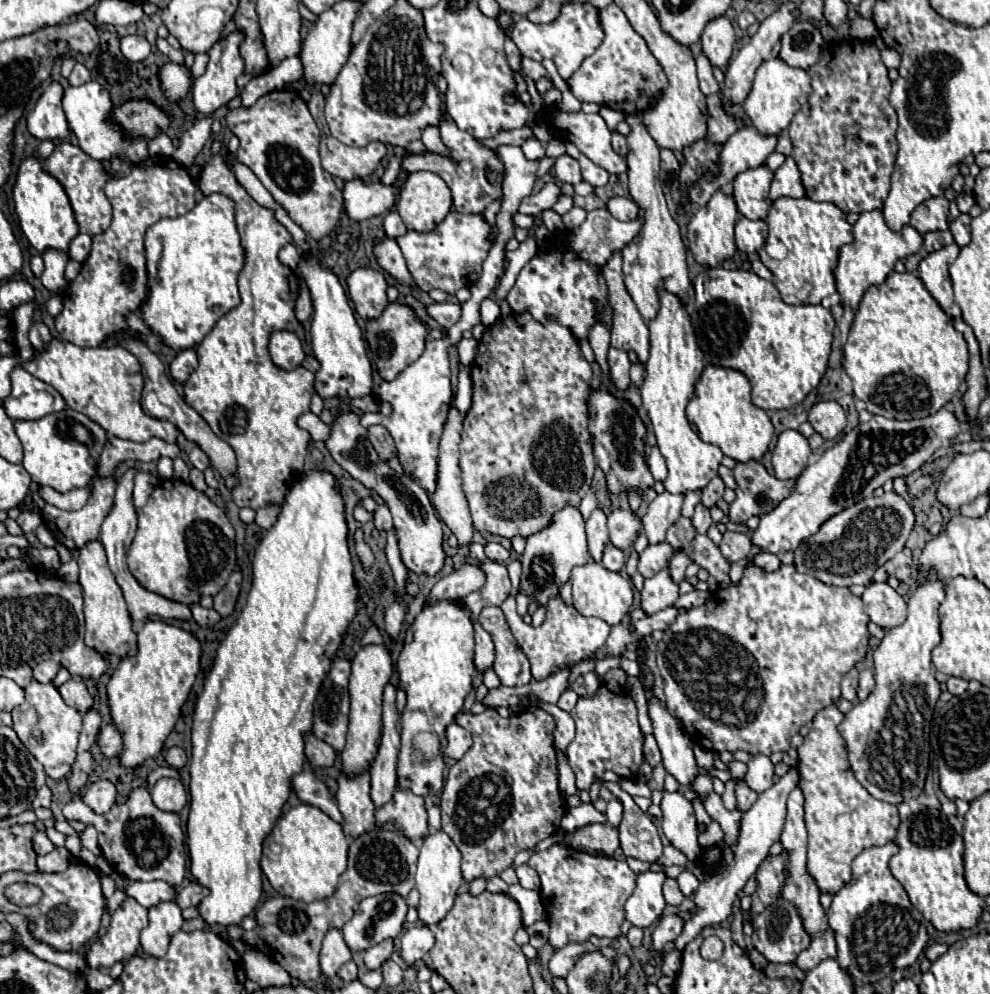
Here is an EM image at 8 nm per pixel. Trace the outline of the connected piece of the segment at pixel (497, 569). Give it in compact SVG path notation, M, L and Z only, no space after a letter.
M485 559L485 561L477 561L477 565L481 565L481 569L485 569L487 581L479 591L465 597L465 605L471 609L475 619L479 617L483 607L487 607L487 605L499 607L505 601L505 597L511 593L511 581L507 575L507 567L503 563Z

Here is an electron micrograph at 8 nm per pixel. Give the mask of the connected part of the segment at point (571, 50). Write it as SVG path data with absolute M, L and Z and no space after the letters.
M569 3L561 9L561 15L549 25L535 25L535 23L527 21L525 17L517 19L511 25L509 37L515 41L515 45L523 57L529 57L529 59L549 57L549 59L553 59L559 69L559 75L567 81L579 69L581 61L585 57L589 57L601 45L603 29L599 25L599 13L591 3L585 3L585 5Z

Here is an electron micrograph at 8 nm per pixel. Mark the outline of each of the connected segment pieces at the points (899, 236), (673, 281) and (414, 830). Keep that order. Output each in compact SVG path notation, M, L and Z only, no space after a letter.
M879 209L861 213L857 223L853 225L853 235L855 235L855 241L841 247L839 263L835 267L835 281L837 281L837 291L841 295L841 303L849 305L851 309L857 309L865 289L871 285L883 283L889 271L893 271L895 261L917 253L919 247L923 245L923 237L911 225L905 225L905 237L901 231L899 233L891 231Z
M627 115L625 121L633 127L631 135L627 137L629 153L627 153L627 165L629 165L629 193L631 199L645 211L643 215L643 227L641 231L627 243L623 253L623 273L625 273L625 287L635 301L639 313L643 319L653 319L659 309L659 289L667 289L675 295L679 295L683 301L687 301L687 289L691 285L687 275L687 261L685 261L685 245L679 233L679 225L671 217L665 195L661 191L659 183L659 149L653 145L653 137L641 129L641 121L637 121L641 115Z
M399 785L395 787L391 801L375 809L375 819L381 823L391 819L395 823L395 829L401 829L413 841L423 839L425 833L429 833L423 797L417 797L411 791L401 789Z

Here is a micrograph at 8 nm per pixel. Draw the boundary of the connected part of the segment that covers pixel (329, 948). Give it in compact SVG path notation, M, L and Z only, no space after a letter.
M329 929L323 945L321 945L321 973L327 977L333 977L337 969L351 959L351 949L347 947L341 929Z

